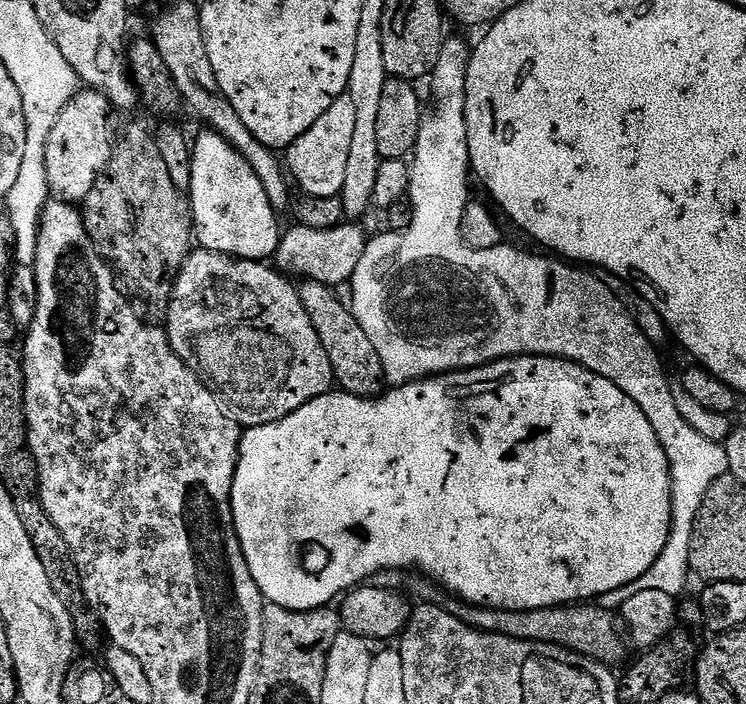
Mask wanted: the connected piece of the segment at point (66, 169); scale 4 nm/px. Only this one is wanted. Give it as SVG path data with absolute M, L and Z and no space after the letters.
M91 90L77 91L76 96L58 114L58 122L54 122L54 130L50 130L50 142L46 144L46 178L48 187L59 199L69 202L83 202L90 194L90 190L101 176L108 170L108 163L112 161L114 140L112 144L112 115L114 109L101 92Z

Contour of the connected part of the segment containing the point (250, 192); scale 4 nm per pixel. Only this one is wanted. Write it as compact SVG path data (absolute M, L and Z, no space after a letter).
M204 130L191 149L193 178L187 195L192 206L195 243L205 252L220 252L238 260L271 261L280 245L282 227L262 178L254 174L240 151L216 132Z

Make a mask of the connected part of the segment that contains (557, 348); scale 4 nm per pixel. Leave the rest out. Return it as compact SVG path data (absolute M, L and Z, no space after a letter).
M452 38L445 39L444 48L440 51L440 57L436 63L436 69L430 77L432 92L436 95L436 109L433 112L431 109L430 115L420 126L414 159L410 164L412 181L408 187L407 199L412 205L412 224L409 228L388 230L385 236L375 237L373 235L369 239L366 250L362 254L362 262L358 262L358 270L354 270L350 281L350 289L352 288L350 307L352 313L358 318L358 326L362 326L362 330L366 330L374 350L378 350L378 358L382 358L382 366L384 367L384 379L392 386L410 384L415 380L424 380L428 376L438 376L441 372L460 372L464 368L477 368L495 360L509 360L512 356L557 356L559 360L569 360L575 364L580 364L586 370L590 370L610 382L614 382L614 386L618 386L618 390L622 390L622 394L634 398L634 402L638 402L638 410L642 410L642 414L646 414L646 418L650 418L650 426L654 426L654 434L658 434L658 442L662 442L662 446L666 450L668 465L672 468L672 530L668 535L668 542L662 550L662 554L654 562L652 569L645 576L636 580L634 588L637 592L642 590L662 590L662 594L679 597L681 595L680 591L688 584L688 576L690 577L692 566L690 562L690 546L694 538L694 526L696 525L698 514L702 510L704 500L707 498L710 489L723 476L729 475L726 450L723 444L715 444L706 438L702 438L702 434L698 434L698 430L693 430L686 422L686 418L682 418L682 414L678 414L678 402L676 401L674 384L668 381L668 376L664 373L664 364L660 361L661 353L646 338L646 334L642 334L642 330L638 330L634 318L628 314L628 309L624 306L623 299L613 289L609 288L603 279L599 280L598 277L591 276L591 274L596 275L591 271L585 270L580 266L573 266L560 258L548 258L552 260L546 260L542 256L531 256L528 252L519 252L518 249L507 248L507 246L491 248L490 250L474 250L464 243L462 238L462 216L466 206L470 203L470 196L468 196L470 165L468 162L468 131L466 130L466 74L468 73L469 59L469 45L466 46L458 40L452 40Z

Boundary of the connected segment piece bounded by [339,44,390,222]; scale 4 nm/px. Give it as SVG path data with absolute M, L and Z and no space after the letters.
M360 44L360 48L354 46L354 67L350 70L346 95L354 98L354 110L358 115L354 126L354 139L350 145L350 159L346 162L346 179L342 182L339 194L345 217L352 222L359 221L359 216L366 215L368 208L373 207L374 185L382 159L378 150L378 116L382 110L382 90L386 90L389 78L382 44Z

